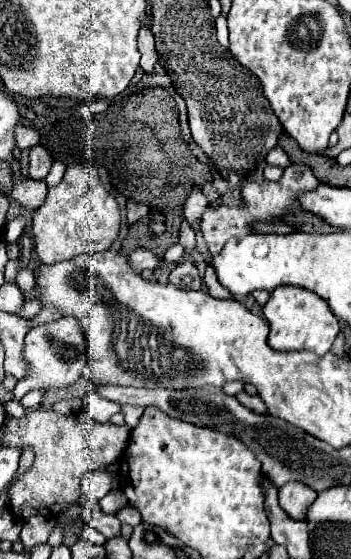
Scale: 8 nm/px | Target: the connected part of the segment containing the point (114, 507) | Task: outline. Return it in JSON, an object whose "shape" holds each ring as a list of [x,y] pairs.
{"shape":[[[113,489],[111,493],[107,493],[101,501],[99,501],[99,505],[101,505],[101,509],[105,511],[105,513],[117,513],[121,507],[125,507],[127,505],[127,497],[119,491],[119,489]]]}

